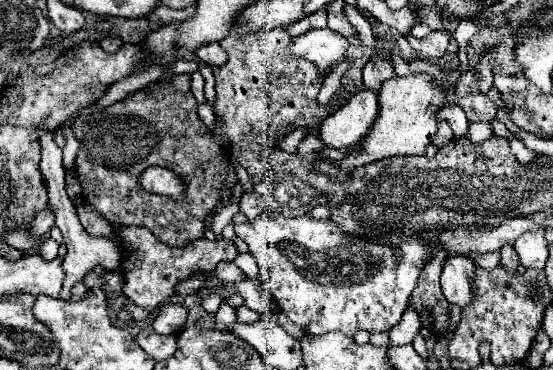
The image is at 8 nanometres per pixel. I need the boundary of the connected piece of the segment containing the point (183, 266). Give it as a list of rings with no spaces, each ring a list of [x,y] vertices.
[[[120,227],[120,251],[122,251],[122,269],[124,269],[124,295],[146,311],[154,311],[158,305],[168,301],[174,295],[174,285],[180,279],[188,279],[194,271],[206,271],[208,281],[206,289],[218,289],[222,283],[214,277],[214,267],[220,261],[232,261],[238,253],[230,241],[208,241],[196,239],[186,247],[168,247],[160,243],[146,227]]]

